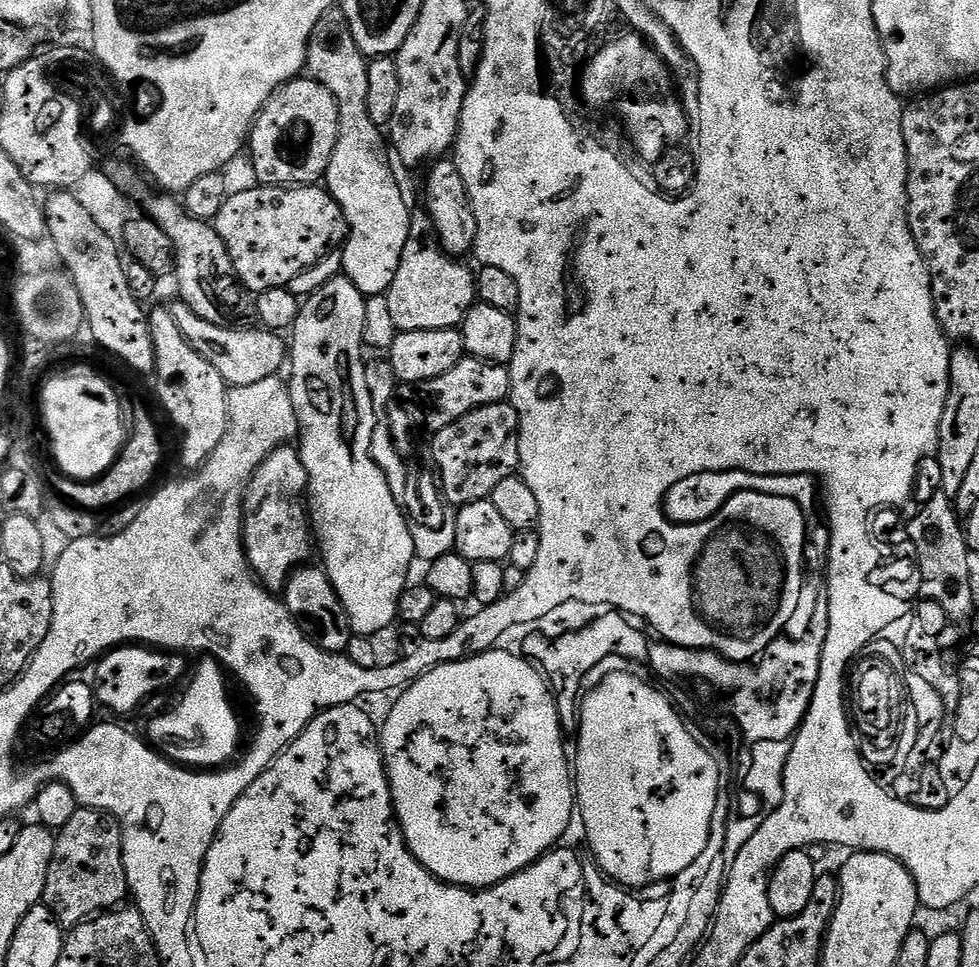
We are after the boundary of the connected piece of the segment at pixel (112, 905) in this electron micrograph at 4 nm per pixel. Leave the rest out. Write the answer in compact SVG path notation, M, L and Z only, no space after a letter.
M80 806L64 828L56 832L43 904L64 929L71 930L102 912L121 907L129 896L119 822L109 812Z

